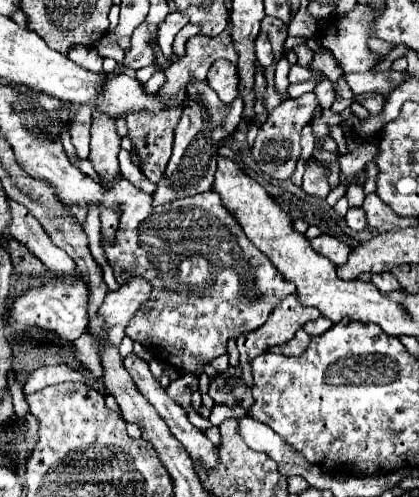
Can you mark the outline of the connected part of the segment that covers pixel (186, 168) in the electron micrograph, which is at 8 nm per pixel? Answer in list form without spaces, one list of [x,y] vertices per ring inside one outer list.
[[[194,81],[192,85],[188,85],[186,97],[188,97],[186,109],[176,125],[174,153],[168,161],[162,181],[158,181],[158,189],[154,193],[154,205],[212,189],[220,141],[226,139],[238,127],[244,113],[244,103],[240,97],[232,105],[222,105],[218,101],[218,95],[208,87],[208,83]]]

